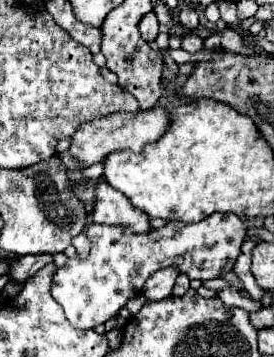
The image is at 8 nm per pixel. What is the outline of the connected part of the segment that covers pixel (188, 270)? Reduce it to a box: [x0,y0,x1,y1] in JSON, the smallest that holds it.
[52,213,246,329]

